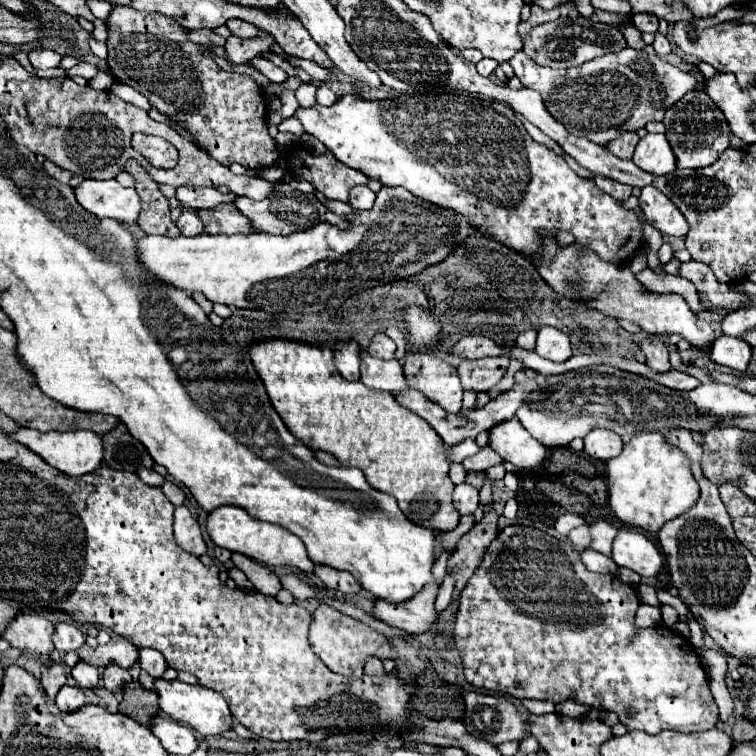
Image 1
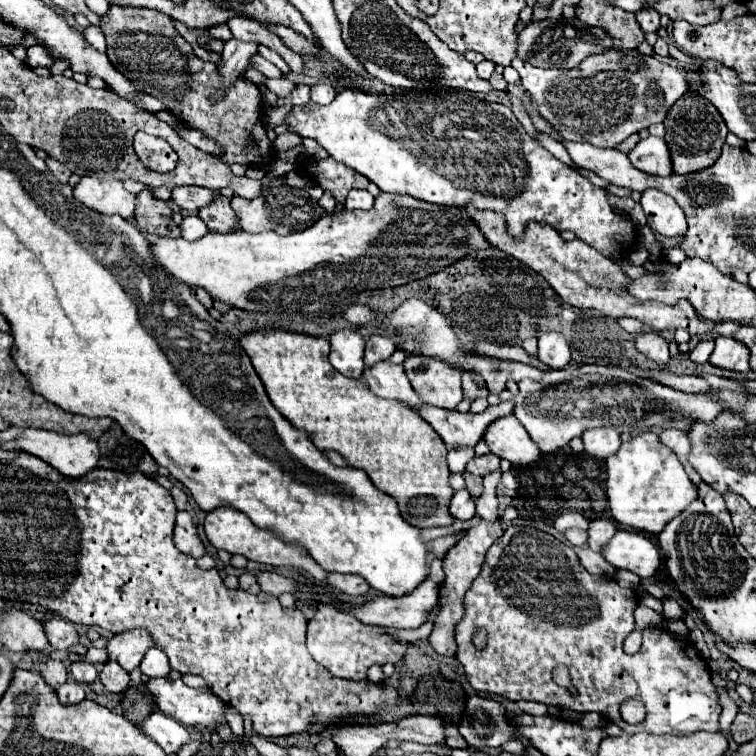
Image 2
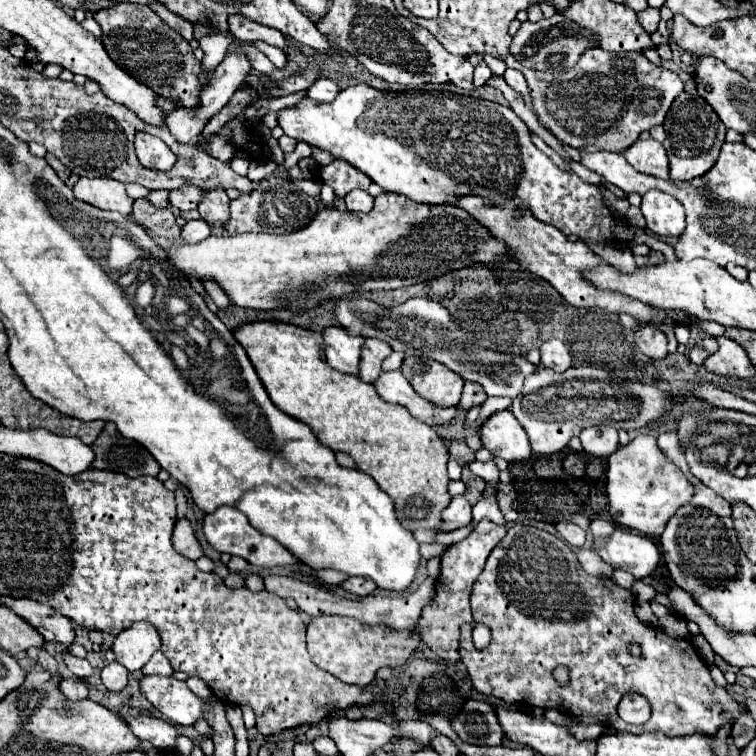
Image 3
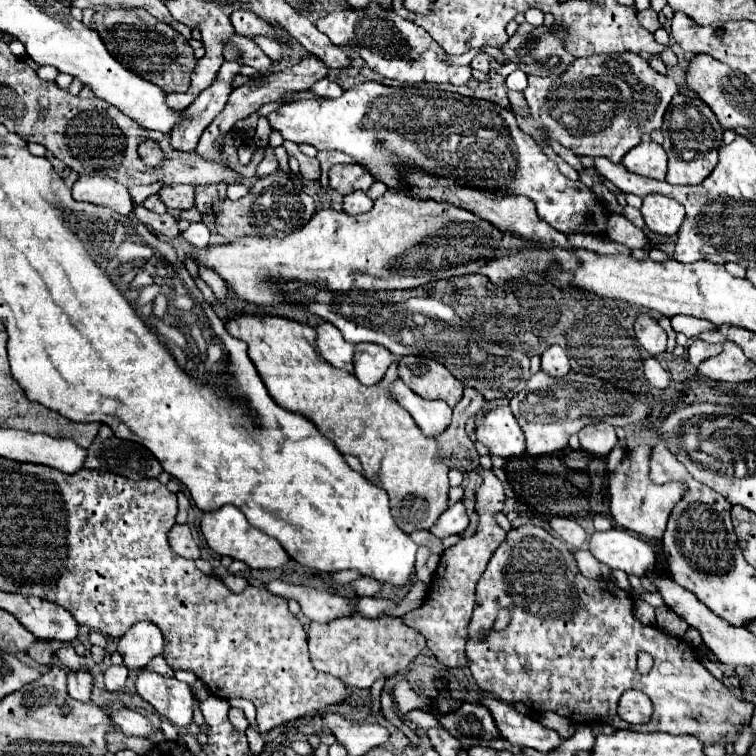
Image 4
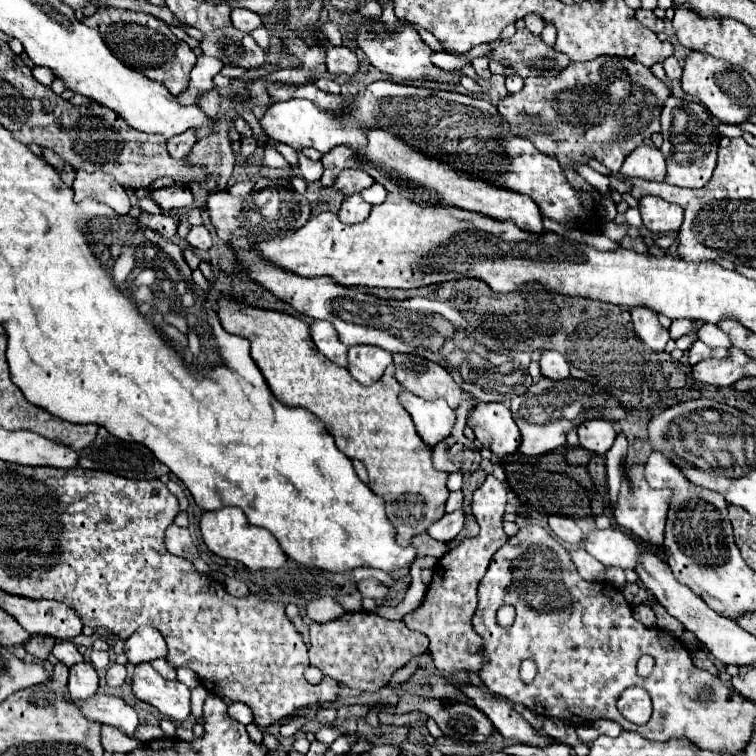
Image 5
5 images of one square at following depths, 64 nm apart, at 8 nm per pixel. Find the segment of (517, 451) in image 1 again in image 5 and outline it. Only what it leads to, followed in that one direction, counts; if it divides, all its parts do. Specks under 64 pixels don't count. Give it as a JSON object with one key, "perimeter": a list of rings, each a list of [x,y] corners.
{"perimeter":[[[480,402],[468,416],[468,426],[474,430],[476,440],[498,458],[514,454],[520,448],[522,436],[506,404]]]}

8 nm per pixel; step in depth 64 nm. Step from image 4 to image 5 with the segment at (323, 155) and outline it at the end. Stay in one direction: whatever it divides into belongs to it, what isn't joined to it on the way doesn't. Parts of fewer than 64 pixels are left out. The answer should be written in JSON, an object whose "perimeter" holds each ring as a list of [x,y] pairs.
{"perimeter":[[[384,130],[368,132],[368,148],[364,154],[352,152],[348,148],[340,146],[340,148],[334,148],[328,154],[324,154],[320,162],[324,164],[324,174],[320,178],[322,186],[332,186],[334,178],[344,168],[360,168],[360,170],[368,172],[388,192],[398,192],[402,196],[410,196],[410,200],[414,200],[418,204],[440,204],[442,202],[448,206],[458,206],[462,210],[472,210],[472,212],[496,218],[500,222],[512,220],[520,230],[526,230],[526,232],[534,232],[534,234],[546,232],[540,210],[538,210],[536,202],[532,202],[532,198],[494,188],[482,180],[470,178],[468,174],[442,166],[440,162],[426,158],[422,152],[410,148],[400,138],[396,138],[394,134],[384,132]]]}

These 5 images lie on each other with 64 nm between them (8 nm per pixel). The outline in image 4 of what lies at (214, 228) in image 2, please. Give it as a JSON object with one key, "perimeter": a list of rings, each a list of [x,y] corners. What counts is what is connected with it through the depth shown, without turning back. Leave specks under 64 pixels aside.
{"perimeter":[[[224,184],[196,186],[196,208],[200,214],[214,214],[214,202],[220,202],[224,198],[226,198]]]}

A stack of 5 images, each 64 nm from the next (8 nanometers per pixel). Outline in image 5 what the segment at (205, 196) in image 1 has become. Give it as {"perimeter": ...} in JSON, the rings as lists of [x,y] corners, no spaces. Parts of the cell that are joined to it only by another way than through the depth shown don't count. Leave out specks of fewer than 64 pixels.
{"perimeter":[[[184,184],[158,188],[158,190],[152,192],[152,198],[154,198],[156,204],[162,206],[164,210],[186,208],[186,206],[192,206],[192,202],[194,202],[194,198],[192,198],[192,194],[190,194],[190,188],[184,186]]]}

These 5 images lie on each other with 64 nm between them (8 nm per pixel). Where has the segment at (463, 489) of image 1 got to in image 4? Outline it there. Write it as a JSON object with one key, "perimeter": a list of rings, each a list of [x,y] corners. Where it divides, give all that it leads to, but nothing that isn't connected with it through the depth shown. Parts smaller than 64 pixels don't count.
{"perimeter":[[[456,502],[452,504],[442,516],[440,520],[430,528],[430,532],[438,538],[444,538],[444,536],[450,536],[450,534],[460,534],[468,528],[468,514],[466,514],[466,508],[464,508],[464,502]]]}

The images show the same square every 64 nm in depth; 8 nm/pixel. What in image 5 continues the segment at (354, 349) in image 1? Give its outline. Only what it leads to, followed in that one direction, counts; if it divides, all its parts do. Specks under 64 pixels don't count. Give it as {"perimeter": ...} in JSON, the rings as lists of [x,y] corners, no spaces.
{"perimeter":[[[314,320],[310,324],[312,340],[316,348],[334,364],[346,368],[348,366],[348,346],[344,346],[334,330],[334,326],[328,320]]]}

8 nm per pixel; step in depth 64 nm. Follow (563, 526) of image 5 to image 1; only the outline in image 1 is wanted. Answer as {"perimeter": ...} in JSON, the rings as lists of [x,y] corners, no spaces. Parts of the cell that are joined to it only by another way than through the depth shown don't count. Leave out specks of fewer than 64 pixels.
{"perimeter":[[[584,524],[584,526],[578,526],[578,528],[574,528],[574,530],[568,534],[568,538],[570,538],[570,542],[572,542],[574,546],[578,546],[580,550],[588,548],[588,546],[592,544],[590,526],[588,526],[588,524]]]}

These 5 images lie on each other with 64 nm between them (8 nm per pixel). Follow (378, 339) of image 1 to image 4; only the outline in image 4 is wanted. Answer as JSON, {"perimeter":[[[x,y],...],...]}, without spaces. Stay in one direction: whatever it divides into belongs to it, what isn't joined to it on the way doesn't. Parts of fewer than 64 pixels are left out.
{"perimeter":[[[372,342],[358,344],[354,354],[354,376],[364,386],[378,384],[384,378],[384,372],[392,360],[394,360],[392,352],[380,344]]]}

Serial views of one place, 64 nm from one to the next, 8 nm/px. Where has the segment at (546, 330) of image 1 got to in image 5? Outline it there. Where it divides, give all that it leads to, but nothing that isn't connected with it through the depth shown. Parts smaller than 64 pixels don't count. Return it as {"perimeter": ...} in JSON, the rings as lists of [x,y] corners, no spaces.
{"perimeter":[[[546,350],[540,358],[540,370],[550,380],[564,380],[570,376],[570,368],[566,358],[556,350]]]}

